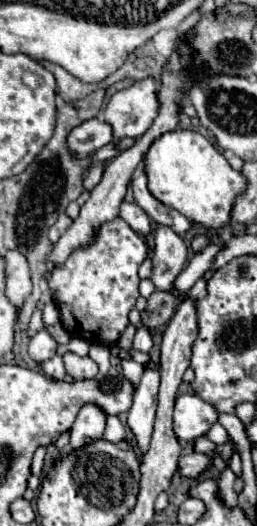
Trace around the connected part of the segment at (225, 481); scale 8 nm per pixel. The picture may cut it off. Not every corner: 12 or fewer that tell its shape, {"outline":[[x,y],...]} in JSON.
{"outline":[[230,467],[218,483],[218,495],[228,509],[236,505],[236,477]]}

